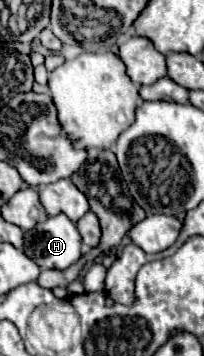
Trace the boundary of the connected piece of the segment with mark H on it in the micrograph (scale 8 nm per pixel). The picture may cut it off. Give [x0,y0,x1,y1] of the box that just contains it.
[24,214,82,270]

